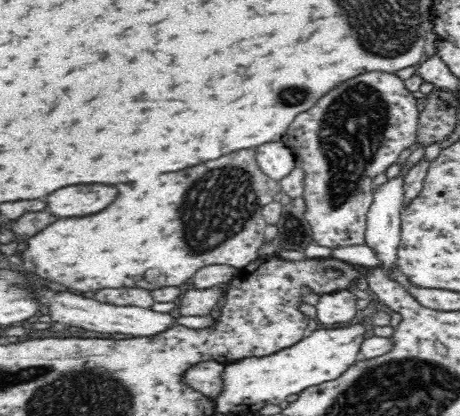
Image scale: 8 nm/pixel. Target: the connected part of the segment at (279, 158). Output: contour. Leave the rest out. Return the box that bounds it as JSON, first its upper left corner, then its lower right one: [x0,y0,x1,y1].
[255,141,296,182]

